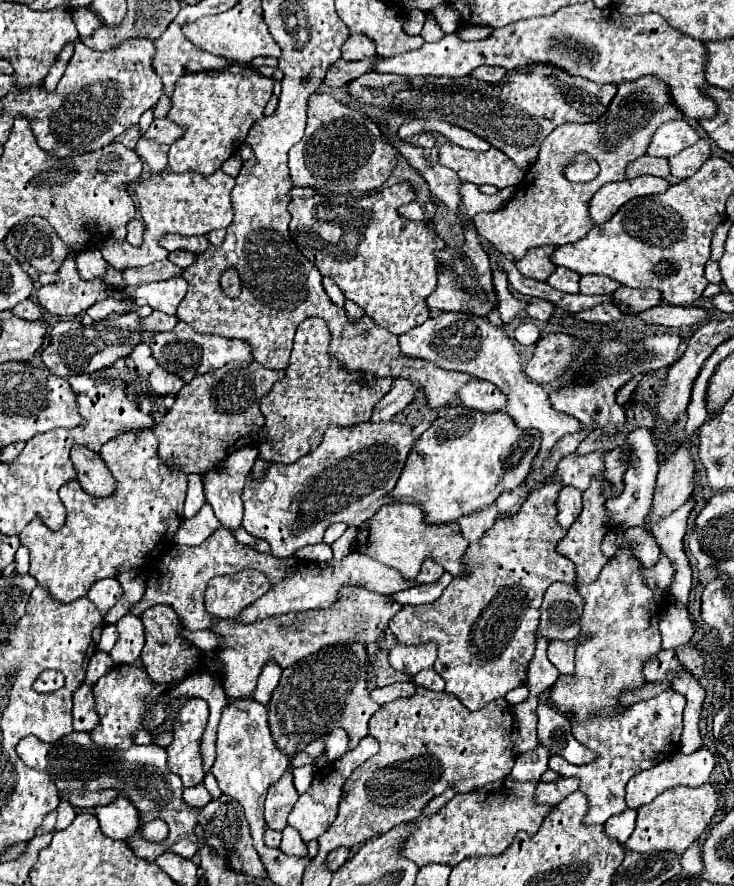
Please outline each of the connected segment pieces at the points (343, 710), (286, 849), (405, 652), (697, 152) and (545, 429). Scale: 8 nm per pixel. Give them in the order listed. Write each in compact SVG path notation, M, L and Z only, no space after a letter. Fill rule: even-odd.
M351 644L351 646L329 646L327 650L319 650L319 654L307 656L303 662L297 662L295 666L289 666L283 670L281 682L275 688L275 694L271 696L271 702L267 708L269 708L271 734L279 750L283 750L289 756L291 768L311 764L313 760L315 760L315 766L319 768L327 765L329 759L327 754L323 754L325 750L319 738L323 738L331 728L343 728L347 731L350 738L349 749L352 750L358 745L359 738L363 738L369 732L367 722L379 710L379 704L392 702L397 698L415 696L417 688L415 684L409 684L409 682L407 684L397 682L385 688L371 690L371 696L369 696L367 680L365 680L367 666L369 666L369 660L365 654L365 646ZM297 742L305 746L299 746L297 750Z
M287 826L283 830L283 840L281 840L281 846L279 850L283 854L289 854L289 856L307 856L307 846L303 844L303 838L299 836L299 832L291 826Z
M425 642L419 646L407 646L407 644L395 644L395 648L389 652L389 662L395 670L407 670L407 674L415 676L417 672L425 668L433 668L437 660L437 644Z
M699 140L693 146L685 148L683 152L675 154L669 160L669 170L671 170L673 176L677 176L677 178L683 180L687 176L693 176L709 156L711 156L709 144L705 140Z
M443 312L441 316L429 318L421 326L409 330L407 334L401 334L399 346L403 354L407 356L431 360L443 370L465 372L465 374L471 374L475 378L495 384L507 396L505 412L515 420L515 424L523 430L535 428L541 432L543 442L541 442L541 450L537 458L533 460L535 470L539 470L539 466L543 464L543 458L551 452L551 446L559 438L563 438L563 434L571 434L579 430L581 426L581 422L575 422L575 418L559 414L557 410L549 406L547 392L539 384L531 382L527 374L521 370L519 354L509 334L503 328L493 326L487 318L465 314L465 312Z

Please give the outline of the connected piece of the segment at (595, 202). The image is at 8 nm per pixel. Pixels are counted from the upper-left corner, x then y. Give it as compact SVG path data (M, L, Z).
M639 176L633 180L621 180L603 186L599 192L589 202L589 216L595 224L607 222L625 202L637 198L637 196L647 196L647 194L661 194L667 190L669 182L663 178L655 176Z

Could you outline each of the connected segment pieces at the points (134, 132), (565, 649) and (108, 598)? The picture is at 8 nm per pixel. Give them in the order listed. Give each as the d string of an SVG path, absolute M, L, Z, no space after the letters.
M133 125L131 128L127 128L119 138L115 138L117 142L121 142L121 144L125 144L127 148L134 150L137 144L137 140L141 138L141 132L139 132L139 126Z
M573 638L569 642L563 642L563 640L549 642L547 658L561 674L573 674L573 670L575 670L575 646L577 646L577 642L579 642L579 638Z
M105 578L105 580L99 580L95 582L89 592L87 592L87 598L97 606L97 610L101 614L107 614L109 608L121 598L121 586L115 578Z

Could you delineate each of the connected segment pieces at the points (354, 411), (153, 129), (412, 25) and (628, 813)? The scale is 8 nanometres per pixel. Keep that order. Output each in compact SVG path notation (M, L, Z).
M305 318L299 324L287 374L275 382L269 394L261 400L261 414L265 416L265 444L259 444L259 458L267 462L293 464L309 454L321 440L329 426L351 426L367 422L375 404L391 390L391 378L379 378L373 372L345 370L329 352L331 334L321 318Z
M167 118L163 120L153 120L153 124L149 126L149 130L145 132L145 138L153 138L161 144L171 146L175 140L179 140L183 136L183 128Z
M411 10L411 12L407 12L407 16L403 20L403 32L409 36L417 36L421 32L423 24L425 24L425 14L419 10Z
M627 808L625 812L612 816L607 820L605 828L607 828L607 834L611 838L615 838L617 842L625 842L629 836L631 836L635 828L637 812L634 809Z

